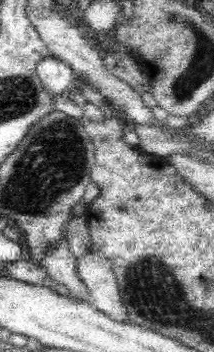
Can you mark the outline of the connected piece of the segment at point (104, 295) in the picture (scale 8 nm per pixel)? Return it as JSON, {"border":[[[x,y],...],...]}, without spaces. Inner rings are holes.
{"border":[[[90,251],[75,257],[75,273],[86,286],[90,302],[113,319],[128,319],[120,290],[116,281],[113,264],[106,257]]]}

